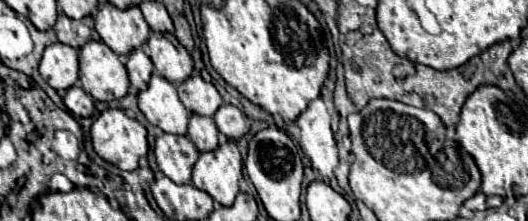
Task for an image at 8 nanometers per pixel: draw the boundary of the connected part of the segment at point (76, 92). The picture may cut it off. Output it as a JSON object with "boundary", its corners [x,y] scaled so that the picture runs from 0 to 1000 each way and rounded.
{"boundary":[[[136,389],[125,407],[121,471],[140,525],[174,525],[178,507],[178,443],[170,443],[170,425],[163,425],[152,389]]]}

